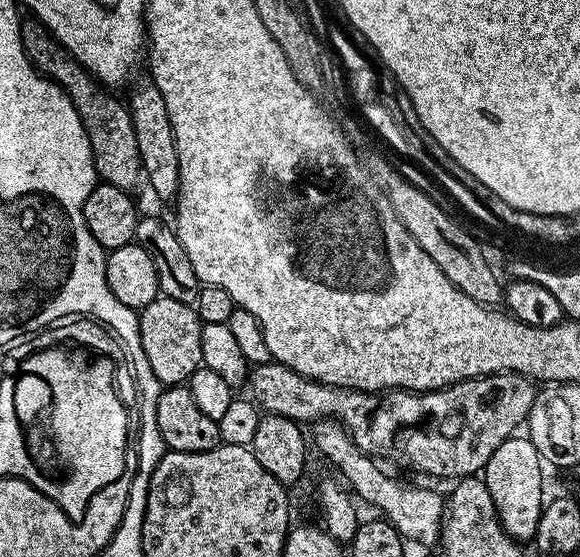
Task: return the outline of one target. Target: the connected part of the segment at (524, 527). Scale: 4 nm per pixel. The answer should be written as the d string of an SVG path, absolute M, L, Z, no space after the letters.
M514 436L503 440L503 444L495 448L491 460L487 460L485 465L483 480L487 484L487 492L491 492L491 500L497 509L497 518L501 522L501 527L515 539L536 539L537 525L547 498L541 466L543 467L541 454L528 436Z

